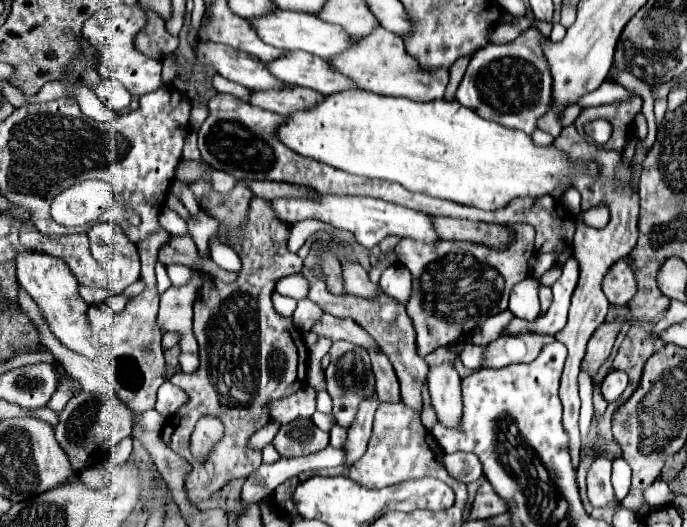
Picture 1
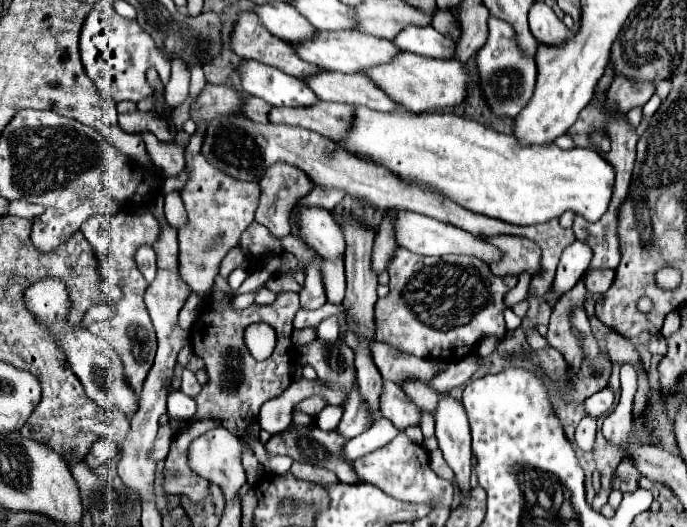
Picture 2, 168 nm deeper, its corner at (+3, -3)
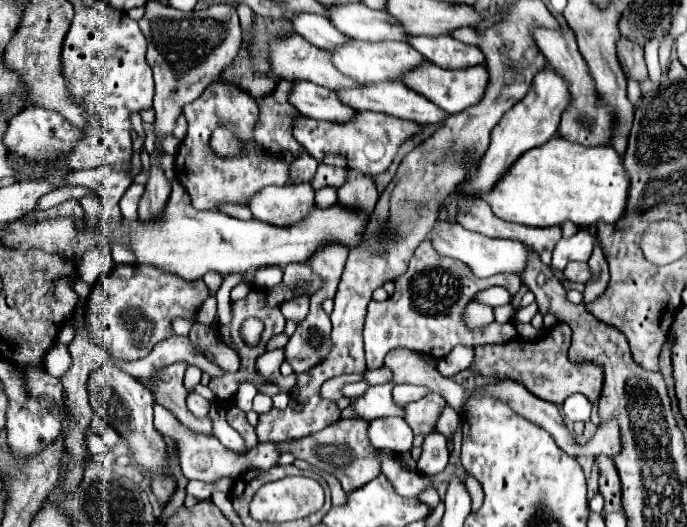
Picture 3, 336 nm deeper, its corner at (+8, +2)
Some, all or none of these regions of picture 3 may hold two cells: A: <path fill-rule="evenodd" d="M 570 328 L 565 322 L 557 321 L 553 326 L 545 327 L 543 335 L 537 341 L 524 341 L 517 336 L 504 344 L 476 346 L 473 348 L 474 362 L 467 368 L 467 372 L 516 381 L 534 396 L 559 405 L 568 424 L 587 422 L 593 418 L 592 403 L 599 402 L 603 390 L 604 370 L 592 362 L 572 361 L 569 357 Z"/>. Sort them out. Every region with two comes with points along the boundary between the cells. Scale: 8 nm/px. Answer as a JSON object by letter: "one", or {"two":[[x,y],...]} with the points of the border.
{"A":{"two":[[591,403],[581,393],[576,392],[570,394],[559,405]]}}

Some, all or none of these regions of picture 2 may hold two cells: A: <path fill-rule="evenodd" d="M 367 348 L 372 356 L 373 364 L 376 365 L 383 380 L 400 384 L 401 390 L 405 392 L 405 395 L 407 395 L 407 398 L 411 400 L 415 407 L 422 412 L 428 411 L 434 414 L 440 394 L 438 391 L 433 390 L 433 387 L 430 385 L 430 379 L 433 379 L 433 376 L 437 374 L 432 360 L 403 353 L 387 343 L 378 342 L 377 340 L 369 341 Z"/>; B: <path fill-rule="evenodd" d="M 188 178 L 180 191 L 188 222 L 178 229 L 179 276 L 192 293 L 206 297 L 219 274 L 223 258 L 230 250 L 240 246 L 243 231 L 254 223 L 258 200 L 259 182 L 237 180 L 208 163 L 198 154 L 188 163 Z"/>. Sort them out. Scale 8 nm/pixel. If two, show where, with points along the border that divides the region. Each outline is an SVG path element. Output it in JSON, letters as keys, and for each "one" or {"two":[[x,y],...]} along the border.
{"A":{"two":[[429,381],[407,378],[400,384]]},"B":"one"}

